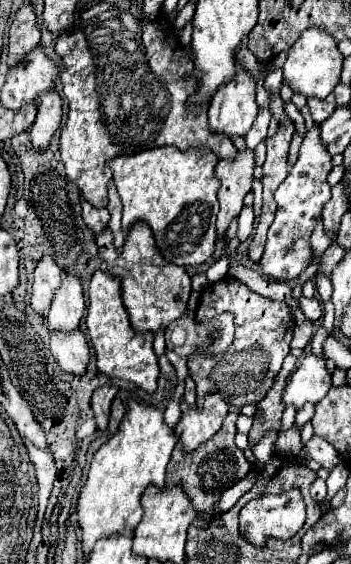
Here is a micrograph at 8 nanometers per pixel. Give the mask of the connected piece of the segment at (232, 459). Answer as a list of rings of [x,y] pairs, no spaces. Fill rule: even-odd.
[[[230,411],[226,421],[222,423],[220,431],[208,443],[198,447],[196,451],[184,453],[180,445],[176,445],[172,451],[172,459],[170,459],[168,471],[166,471],[166,487],[176,487],[176,485],[182,487],[184,493],[188,495],[192,507],[198,513],[212,509],[220,501],[222,493],[228,487],[232,487],[234,483],[238,483],[242,477],[246,477],[246,473],[252,469],[252,465],[248,463],[244,453],[234,443],[236,419],[238,419],[238,413]]]

